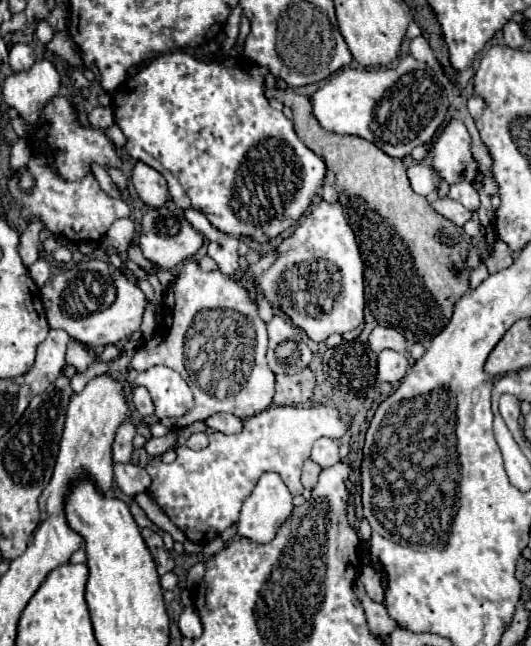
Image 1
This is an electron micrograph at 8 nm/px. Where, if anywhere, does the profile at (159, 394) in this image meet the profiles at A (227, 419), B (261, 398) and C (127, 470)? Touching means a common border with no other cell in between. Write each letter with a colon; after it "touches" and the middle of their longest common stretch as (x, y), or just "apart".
A: apart
B: touches (181, 377)
C: apart

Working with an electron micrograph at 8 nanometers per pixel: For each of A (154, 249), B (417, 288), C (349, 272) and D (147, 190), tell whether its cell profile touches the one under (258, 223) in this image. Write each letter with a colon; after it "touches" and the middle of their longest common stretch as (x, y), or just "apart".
A: touches (176, 206)
B: touches (314, 152)
C: touches (309, 212)
D: touches (157, 171)

